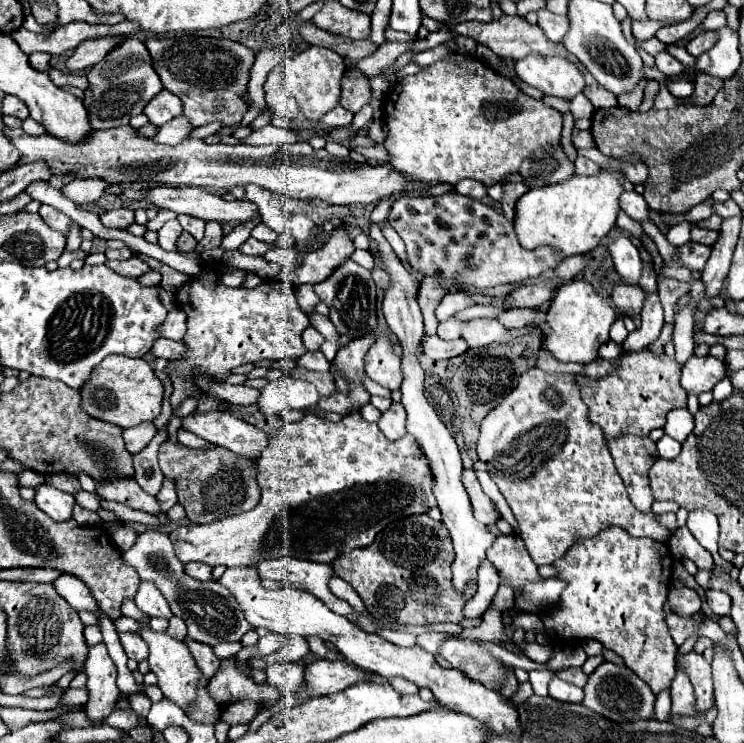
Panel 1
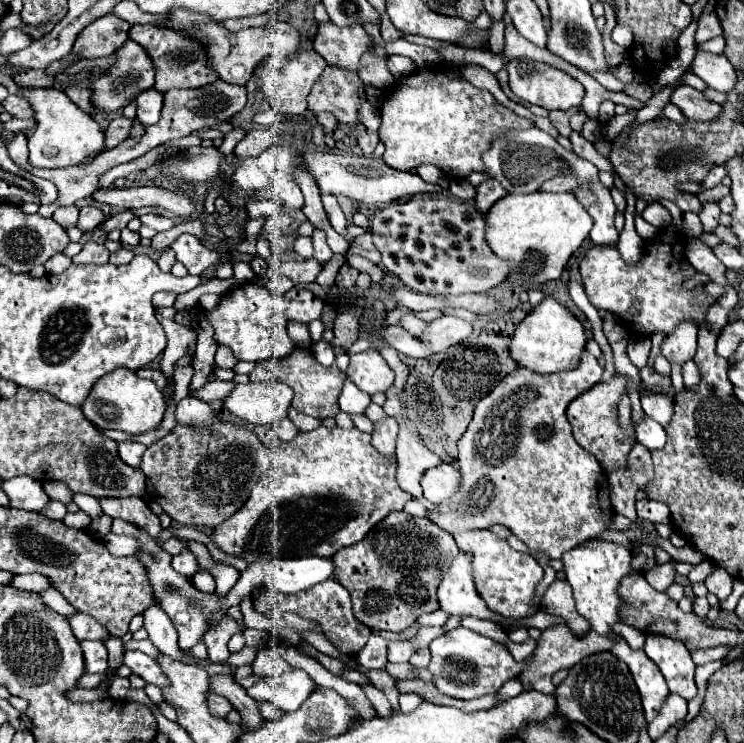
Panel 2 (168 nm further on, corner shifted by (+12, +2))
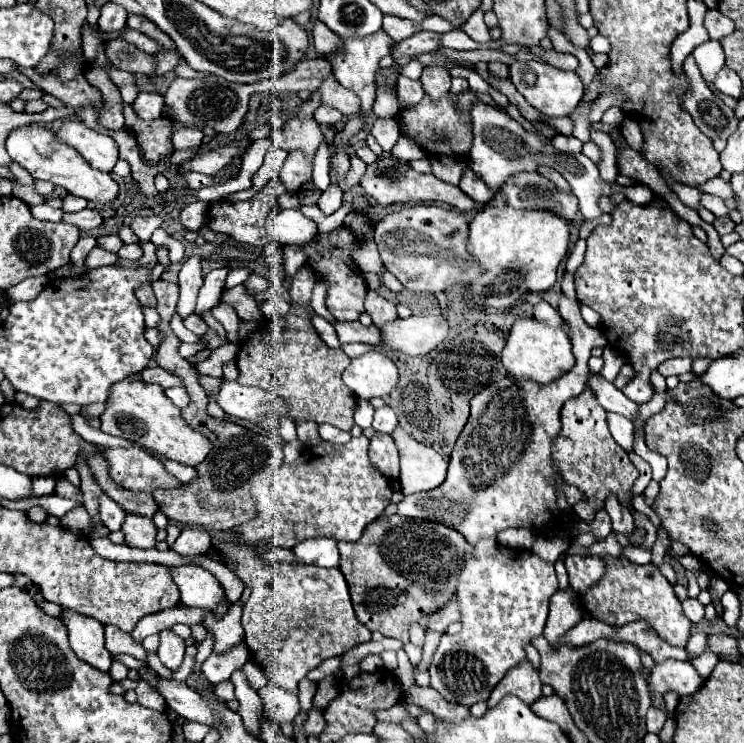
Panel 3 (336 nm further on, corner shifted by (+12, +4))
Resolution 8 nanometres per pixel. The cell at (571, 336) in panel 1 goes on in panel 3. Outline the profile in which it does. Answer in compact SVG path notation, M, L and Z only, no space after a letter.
M534 317L516 319L506 347L502 351L502 363L514 377L528 377L536 383L550 383L554 377L560 377L574 365L572 343L564 333L562 325L548 325Z

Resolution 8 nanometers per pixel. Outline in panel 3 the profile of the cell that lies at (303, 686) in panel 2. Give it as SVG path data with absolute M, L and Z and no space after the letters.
M268 683L262 689L258 689L258 695L264 703L264 713L276 721L276 725L282 725L286 721L292 721L298 713L300 713L300 701L298 701L298 693L294 691L286 691L282 687L278 687L276 683Z

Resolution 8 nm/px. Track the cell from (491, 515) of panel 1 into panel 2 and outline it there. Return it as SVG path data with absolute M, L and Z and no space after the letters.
M440 463L438 467L432 467L422 475L420 485L424 497L430 503L442 503L458 491L458 481L460 473L452 465Z

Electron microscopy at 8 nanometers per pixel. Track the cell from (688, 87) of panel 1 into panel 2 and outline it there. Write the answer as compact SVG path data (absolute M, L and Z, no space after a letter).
M680 85L678 89L674 89L670 101L684 113L686 119L692 121L712 121L722 111L722 105L708 101L702 91L688 85Z

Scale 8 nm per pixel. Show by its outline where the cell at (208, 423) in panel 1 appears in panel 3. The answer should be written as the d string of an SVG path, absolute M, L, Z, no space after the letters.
M172 387L172 389L166 389L164 393L170 397L170 401L172 401L178 409L184 409L184 407L188 405L188 393L186 393L184 387Z

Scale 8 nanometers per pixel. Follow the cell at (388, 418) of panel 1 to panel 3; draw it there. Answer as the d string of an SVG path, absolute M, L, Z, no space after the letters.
M376 433L370 439L370 461L376 463L376 467L386 473L386 477L396 479L400 475L400 457L398 457L398 449L392 441L390 435L386 433Z

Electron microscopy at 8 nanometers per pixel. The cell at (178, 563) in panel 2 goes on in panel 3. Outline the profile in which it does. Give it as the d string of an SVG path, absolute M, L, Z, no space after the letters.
M184 529L180 533L180 537L176 539L176 543L172 545L172 551L176 551L182 557L192 557L192 555L200 555L206 553L212 547L212 537L208 531L204 529Z

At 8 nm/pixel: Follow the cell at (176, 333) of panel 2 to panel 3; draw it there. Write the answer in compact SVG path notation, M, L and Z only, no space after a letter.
M144 285L144 289L138 289L138 291L136 291L136 297L140 297L140 303L142 303L144 307L156 309L156 297L154 297L150 285Z

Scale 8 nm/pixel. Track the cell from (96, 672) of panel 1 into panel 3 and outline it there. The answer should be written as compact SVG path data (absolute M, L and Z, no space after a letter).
M64 611L62 623L68 627L72 651L88 665L108 671L112 655L104 647L104 625L92 617L78 615L74 611Z

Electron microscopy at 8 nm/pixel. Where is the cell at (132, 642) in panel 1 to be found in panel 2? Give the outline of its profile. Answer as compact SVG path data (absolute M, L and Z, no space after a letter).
M126 651L124 653L124 665L130 667L134 675L140 675L144 681L148 681L148 683L152 683L152 685L156 685L160 689L168 687L168 679L166 679L164 671L146 653L142 653L142 651Z

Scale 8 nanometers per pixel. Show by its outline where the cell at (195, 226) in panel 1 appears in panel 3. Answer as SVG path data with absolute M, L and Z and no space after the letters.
M188 257L180 269L180 301L178 301L178 313L184 317L188 317L192 313L192 305L196 305L196 293L202 285L202 267L200 267L200 259L198 257Z

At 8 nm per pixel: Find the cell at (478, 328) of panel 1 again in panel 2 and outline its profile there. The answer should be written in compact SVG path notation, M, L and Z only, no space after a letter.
M442 315L434 321L428 321L428 327L424 329L422 335L418 335L420 341L424 341L424 345L428 349L432 349L434 353L444 351L450 345L460 343L464 337L468 337L472 333L472 325L458 319L458 317L448 317Z

